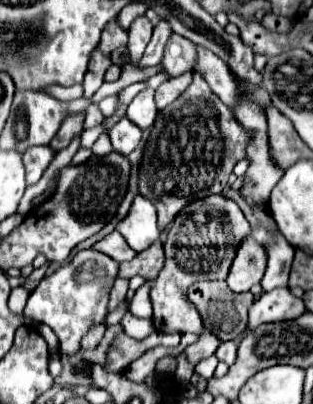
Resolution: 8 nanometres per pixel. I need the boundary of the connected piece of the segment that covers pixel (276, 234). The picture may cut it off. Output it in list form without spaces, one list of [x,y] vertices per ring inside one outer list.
[[[256,226],[252,230],[256,242],[264,244],[266,250],[266,272],[262,278],[262,288],[268,292],[278,286],[286,286],[290,264],[294,258],[294,246],[280,234],[280,230],[270,230],[264,226]]]

